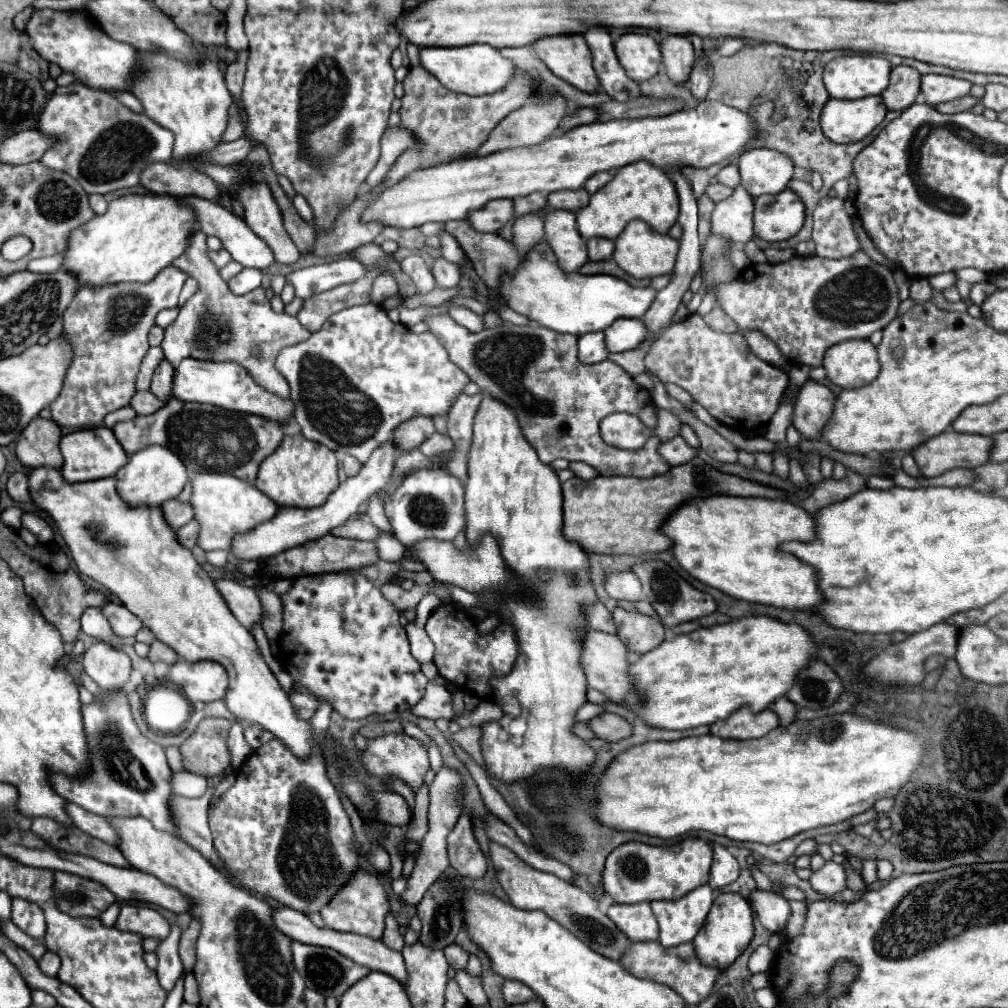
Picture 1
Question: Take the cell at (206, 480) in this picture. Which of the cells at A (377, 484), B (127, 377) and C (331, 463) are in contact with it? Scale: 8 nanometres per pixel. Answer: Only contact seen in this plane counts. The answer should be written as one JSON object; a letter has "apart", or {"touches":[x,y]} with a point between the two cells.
{"A":{"touches":[251,528]},"B":"apart","C":{"touches":[266,495]}}

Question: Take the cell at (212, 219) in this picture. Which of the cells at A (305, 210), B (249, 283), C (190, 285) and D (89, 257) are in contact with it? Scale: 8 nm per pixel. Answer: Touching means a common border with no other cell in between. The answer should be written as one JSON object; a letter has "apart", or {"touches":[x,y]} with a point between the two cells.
{"A":"apart","B":{"touches":[253,267]},"C":"apart","D":{"touches":[191,209]}}

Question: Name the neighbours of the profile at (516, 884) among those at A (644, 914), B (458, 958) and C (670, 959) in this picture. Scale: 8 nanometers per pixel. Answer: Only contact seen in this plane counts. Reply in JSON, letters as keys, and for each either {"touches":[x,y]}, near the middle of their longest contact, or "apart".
{"A":{"touches":[617,926]},"B":"apart","C":{"touches":[625,951]}}

